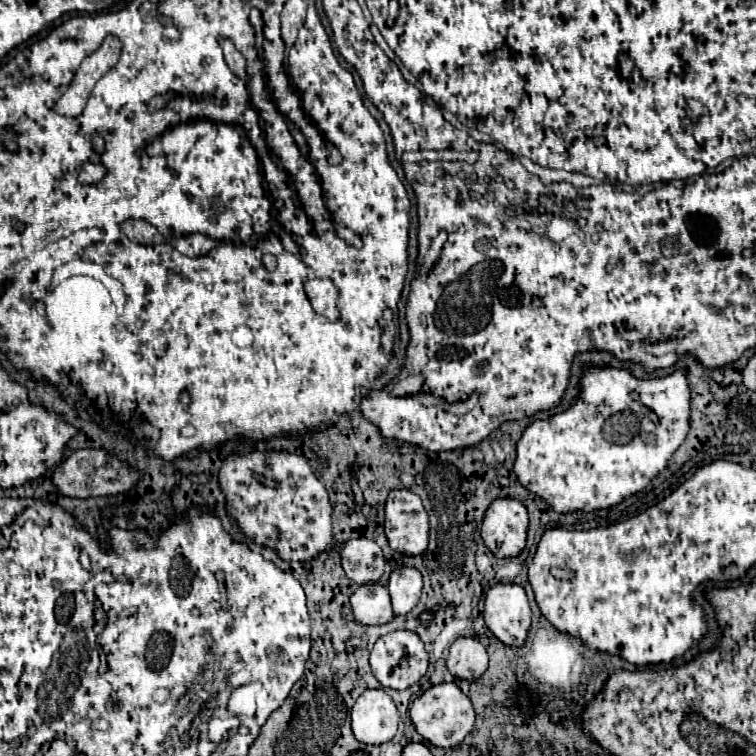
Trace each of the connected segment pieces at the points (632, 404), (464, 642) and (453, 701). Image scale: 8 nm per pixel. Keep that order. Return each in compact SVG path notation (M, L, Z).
M606 367L606 369L588 369L582 379L580 379L580 397L576 401L574 407L566 409L566 413L558 413L552 415L544 421L536 419L532 425L526 427L526 431L522 433L522 439L518 441L518 457L514 463L514 473L518 477L518 481L534 495L538 495L540 499L544 499L554 511L558 513L574 513L574 511L598 511L598 509L610 509L618 503L622 503L624 499L628 499L630 495L642 491L668 463L670 455L682 445L682 441L686 439L686 433L690 429L690 389L688 389L688 381L686 381L686 373L684 371L676 371L668 377L662 379L648 379L648 381L640 381L636 377L632 377L626 369L614 369L614 367Z
M460 637L450 647L446 667L456 679L476 681L488 669L488 653L478 639Z
M442 683L442 685L430 687L412 703L410 719L420 737L424 737L428 743L432 743L436 747L448 749L448 747L460 745L464 741L464 737L472 731L474 707L456 683Z

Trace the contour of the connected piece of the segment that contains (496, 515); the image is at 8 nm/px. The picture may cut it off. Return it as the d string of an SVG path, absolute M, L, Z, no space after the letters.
M496 499L484 515L482 541L496 557L518 557L526 545L526 531L526 507L516 499Z

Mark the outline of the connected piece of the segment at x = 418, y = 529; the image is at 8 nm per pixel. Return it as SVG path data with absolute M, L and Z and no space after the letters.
M392 489L386 501L384 531L390 547L402 555L424 555L430 521L422 499L410 489Z

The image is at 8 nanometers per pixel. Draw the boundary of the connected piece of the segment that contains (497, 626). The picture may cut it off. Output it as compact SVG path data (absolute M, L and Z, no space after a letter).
M498 583L488 591L484 621L504 645L520 647L526 643L530 615L528 597L520 585Z

